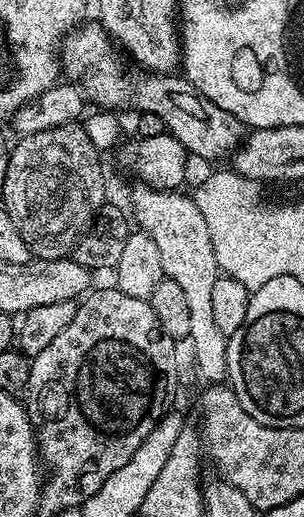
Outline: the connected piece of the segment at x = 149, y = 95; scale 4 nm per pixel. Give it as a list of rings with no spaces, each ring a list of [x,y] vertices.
[[[88,20],[77,26],[71,34],[64,37],[58,53],[63,73],[83,91],[84,98],[91,105],[92,102],[96,105],[93,107],[103,108],[108,112],[121,112],[127,106],[133,106],[133,111],[136,112],[154,112],[154,116],[160,117],[164,122],[165,131],[173,134],[189,154],[194,153],[211,160],[227,159],[246,138],[244,123],[230,116],[230,112],[218,108],[218,104],[203,98],[188,83],[187,78],[175,73],[136,72],[140,74],[133,78],[124,74],[125,59],[99,21]]]

